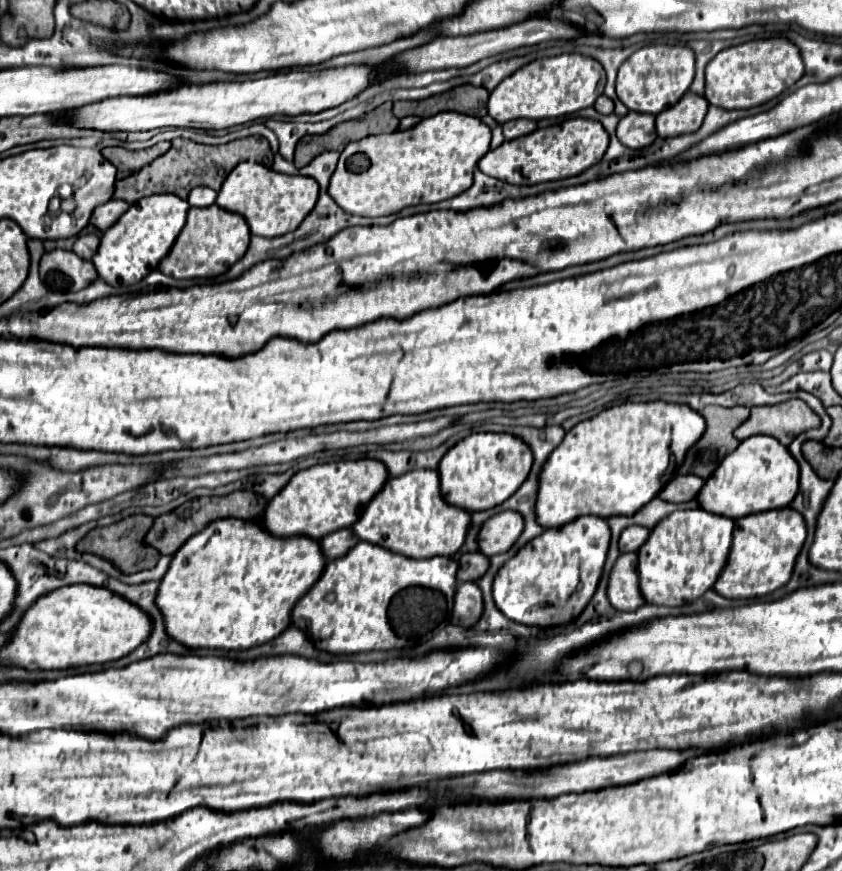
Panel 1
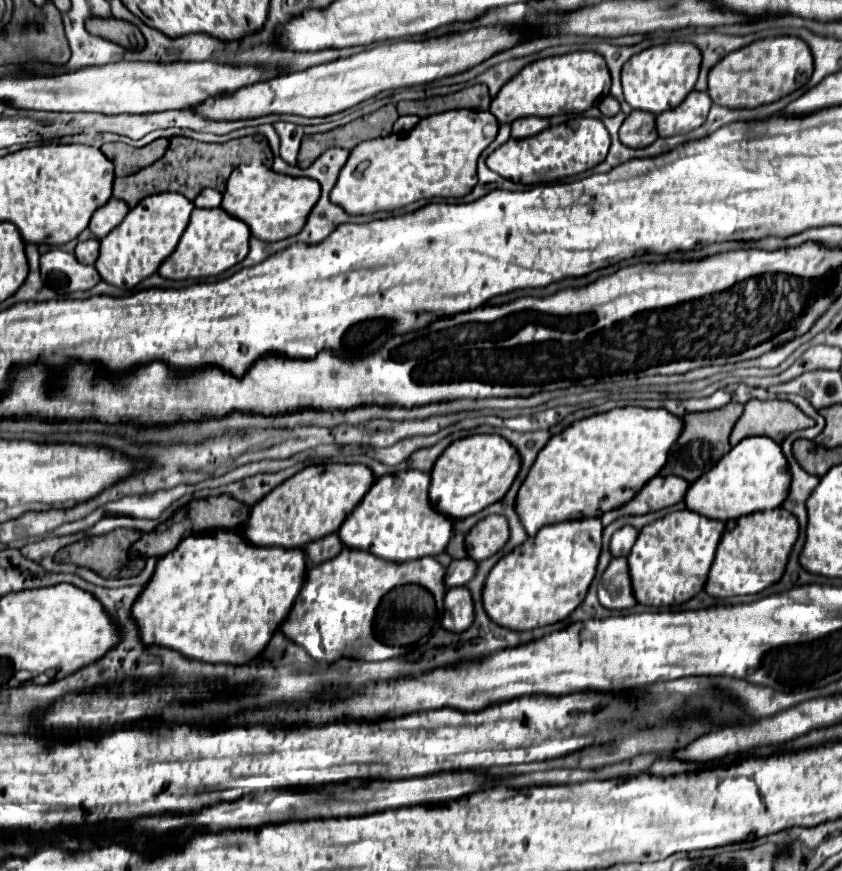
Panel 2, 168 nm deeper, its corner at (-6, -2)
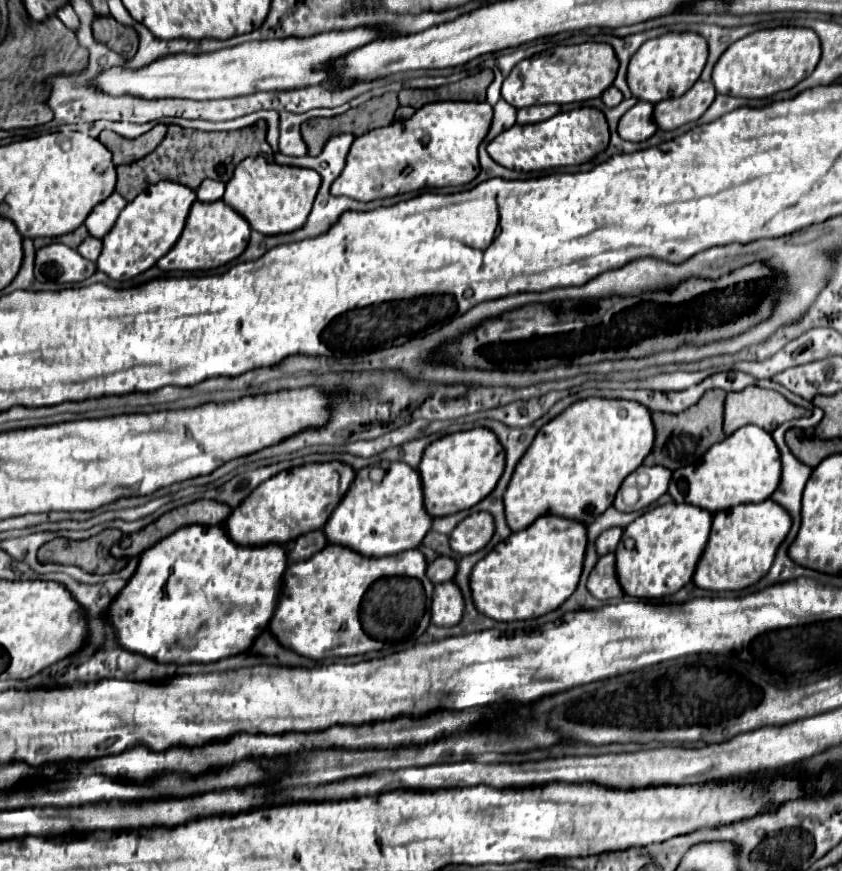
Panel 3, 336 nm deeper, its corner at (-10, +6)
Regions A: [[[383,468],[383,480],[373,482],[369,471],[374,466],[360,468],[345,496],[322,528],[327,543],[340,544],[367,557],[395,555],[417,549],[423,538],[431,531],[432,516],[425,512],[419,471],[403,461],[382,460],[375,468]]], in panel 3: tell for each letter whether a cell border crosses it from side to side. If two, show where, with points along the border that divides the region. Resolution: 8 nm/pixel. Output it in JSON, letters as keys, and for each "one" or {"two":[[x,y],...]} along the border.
{"A":"one"}

